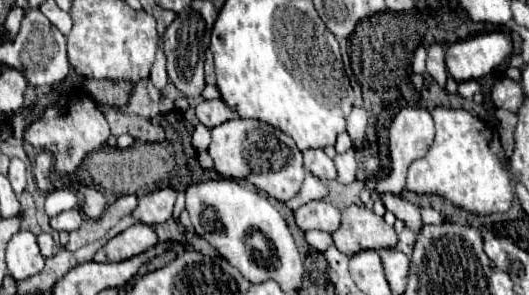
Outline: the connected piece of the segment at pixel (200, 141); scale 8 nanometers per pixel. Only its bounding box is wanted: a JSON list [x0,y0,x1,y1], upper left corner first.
[193,123,211,151]

